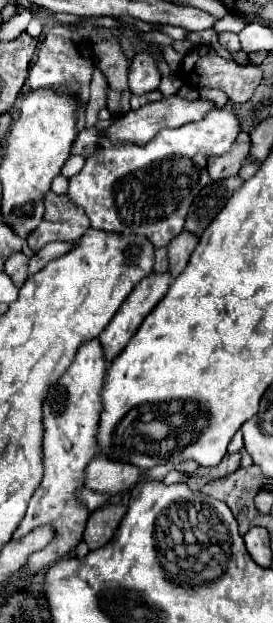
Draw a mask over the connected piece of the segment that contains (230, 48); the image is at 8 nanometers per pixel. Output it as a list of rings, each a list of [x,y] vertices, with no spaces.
[[[219,32],[219,44],[221,44],[221,48],[225,48],[231,54],[235,54],[235,52],[241,50],[237,34],[233,34],[233,32]]]

